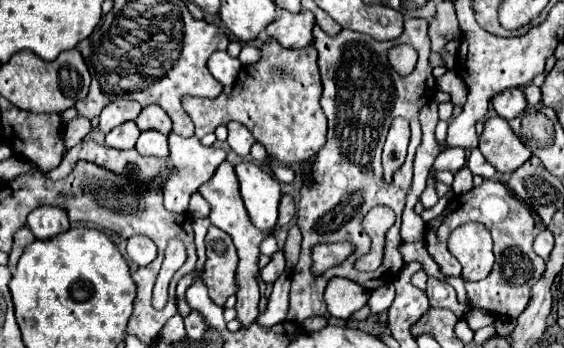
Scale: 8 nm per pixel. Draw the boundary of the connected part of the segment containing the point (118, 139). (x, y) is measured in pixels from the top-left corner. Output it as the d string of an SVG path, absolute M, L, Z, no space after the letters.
M122 123L120 127L112 129L106 135L106 145L114 147L114 149L132 149L138 141L140 129L136 127L136 123Z

